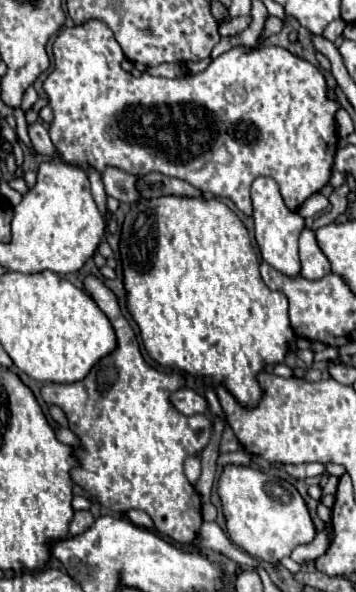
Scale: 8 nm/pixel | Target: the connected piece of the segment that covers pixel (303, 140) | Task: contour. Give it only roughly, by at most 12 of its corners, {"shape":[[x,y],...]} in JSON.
{"shape":[[100,19],[44,79],[70,165],[158,171],[252,215],[330,181],[322,73],[274,45],[126,73]]}

